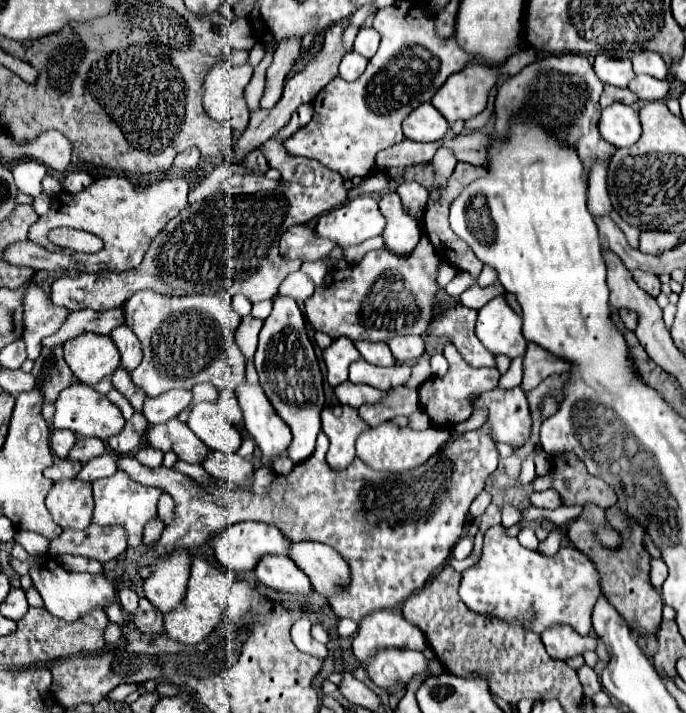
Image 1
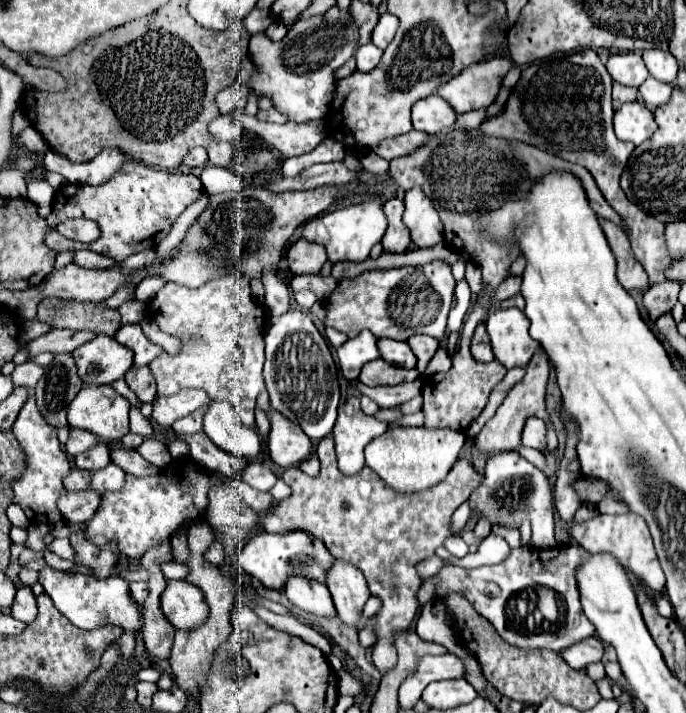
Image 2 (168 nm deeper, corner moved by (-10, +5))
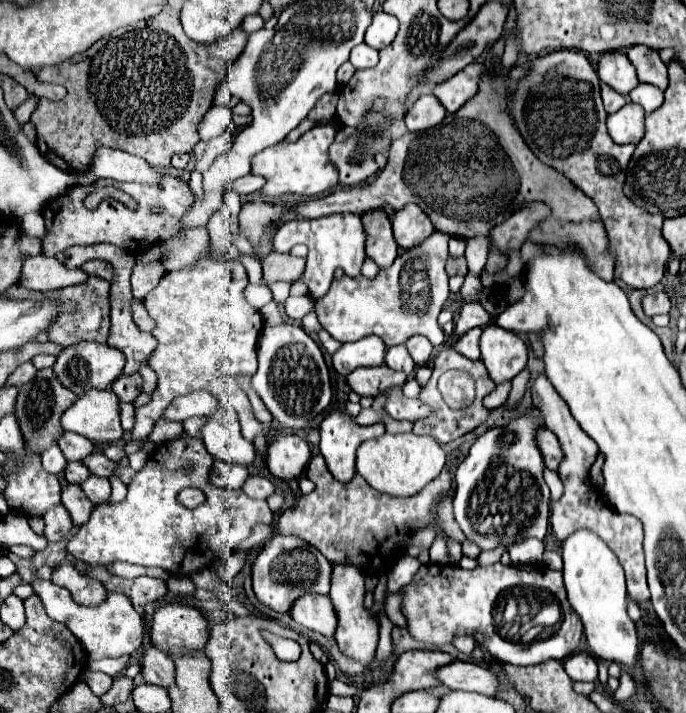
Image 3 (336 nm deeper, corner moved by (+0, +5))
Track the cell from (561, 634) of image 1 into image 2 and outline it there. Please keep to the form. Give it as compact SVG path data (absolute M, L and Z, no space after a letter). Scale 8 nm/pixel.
M591 636L587 640L567 648L561 656L571 668L585 670L589 664L601 662L601 658L603 658L603 642L599 638L595 638L595 636Z

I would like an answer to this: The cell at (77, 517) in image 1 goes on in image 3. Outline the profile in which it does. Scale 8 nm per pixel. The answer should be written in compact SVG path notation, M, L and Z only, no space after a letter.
M61 504L47 510L43 520L45 520L45 538L49 542L57 542L73 528L73 520L69 516L69 510L65 510L65 506L61 506Z

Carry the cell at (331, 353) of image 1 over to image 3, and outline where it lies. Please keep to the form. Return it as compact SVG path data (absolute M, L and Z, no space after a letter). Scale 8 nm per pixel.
M365 336L357 342L343 344L335 354L333 354L333 368L347 376L359 366L379 366L383 364L383 354L385 354L385 344L377 336Z

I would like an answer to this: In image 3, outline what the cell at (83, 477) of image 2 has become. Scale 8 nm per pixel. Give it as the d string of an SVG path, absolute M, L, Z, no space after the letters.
M65 484L61 490L61 502L69 510L73 522L77 526L83 526L89 520L89 514L93 510L93 504L89 498L85 498L85 492L77 484Z

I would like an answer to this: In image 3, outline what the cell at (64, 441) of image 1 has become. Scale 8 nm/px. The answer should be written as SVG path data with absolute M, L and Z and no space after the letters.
M65 432L57 444L67 460L83 460L85 456L89 456L89 452L93 452L93 442L73 432Z

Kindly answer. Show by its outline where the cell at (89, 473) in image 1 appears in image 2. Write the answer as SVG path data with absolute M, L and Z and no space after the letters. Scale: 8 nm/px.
M109 464L107 468L97 470L91 476L91 488L99 494L105 494L107 490L121 490L123 482L125 482L125 472L115 464Z

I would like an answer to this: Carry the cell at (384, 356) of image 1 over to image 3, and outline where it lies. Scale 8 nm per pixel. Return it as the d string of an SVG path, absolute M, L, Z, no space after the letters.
M403 344L387 348L387 352L385 352L385 364L389 368L401 370L405 374L411 374L413 368L415 368L415 364L413 364L413 360L411 360L411 356L409 356L409 352L407 352L407 348Z

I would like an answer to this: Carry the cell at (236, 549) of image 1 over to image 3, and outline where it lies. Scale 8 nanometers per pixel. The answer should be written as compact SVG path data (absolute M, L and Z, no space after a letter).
M275 534L271 540L265 542L263 548L255 550L249 558L255 596L259 598L259 602L263 602L275 612L289 612L289 606L301 594L329 592L329 576L333 568L329 566L329 562L325 562L325 556L319 550L313 550L313 546L309 546L305 540L297 536Z

